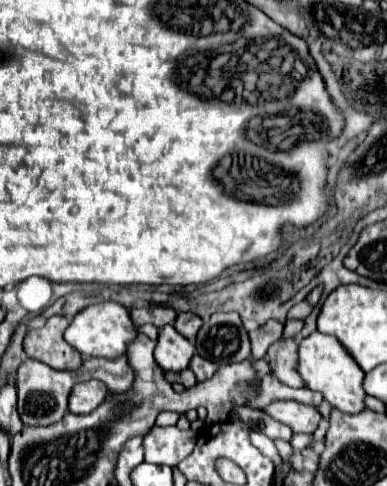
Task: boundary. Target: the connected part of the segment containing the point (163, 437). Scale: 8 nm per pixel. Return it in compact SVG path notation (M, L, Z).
M157 427L157 431L147 433L147 447L145 447L145 461L155 465L169 465L175 467L181 459L191 455L195 447L195 433L191 429L181 431L177 427Z

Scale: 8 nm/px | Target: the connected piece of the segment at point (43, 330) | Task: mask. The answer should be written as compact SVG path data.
M53 315L45 321L43 327L31 329L25 335L23 347L29 359L37 359L53 369L79 369L83 363L81 353L73 349L65 339L63 333L69 327L69 319L63 315Z

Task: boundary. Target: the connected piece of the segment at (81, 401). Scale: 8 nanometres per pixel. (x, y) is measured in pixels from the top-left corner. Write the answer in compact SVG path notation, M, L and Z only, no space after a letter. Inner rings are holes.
M85 381L73 387L69 397L69 411L77 415L87 415L93 409L97 409L107 397L107 385L101 381Z

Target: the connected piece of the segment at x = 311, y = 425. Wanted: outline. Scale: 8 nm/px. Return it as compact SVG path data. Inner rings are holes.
M273 401L263 411L269 417L289 425L293 433L313 433L321 421L321 413L315 407L297 401Z

